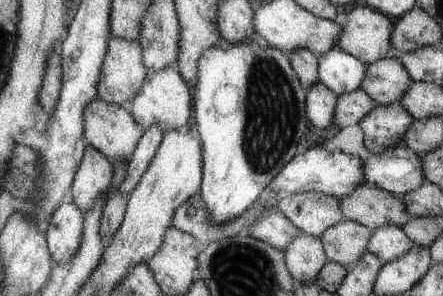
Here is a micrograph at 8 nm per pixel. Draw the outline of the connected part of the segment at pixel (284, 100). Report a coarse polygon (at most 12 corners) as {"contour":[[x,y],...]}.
{"contour":[[290,54],[199,58],[198,194],[244,214],[297,155],[307,90]]}

